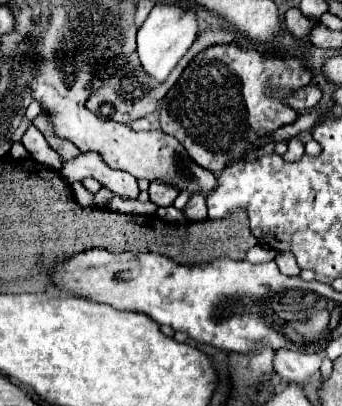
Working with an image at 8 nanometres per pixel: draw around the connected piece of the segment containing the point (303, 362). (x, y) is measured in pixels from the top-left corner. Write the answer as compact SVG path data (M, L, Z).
M279 348L275 352L273 368L281 376L281 380L295 382L295 384L307 384L311 374L315 374L321 366L321 356L319 354L305 354L305 352L295 352L287 348Z

